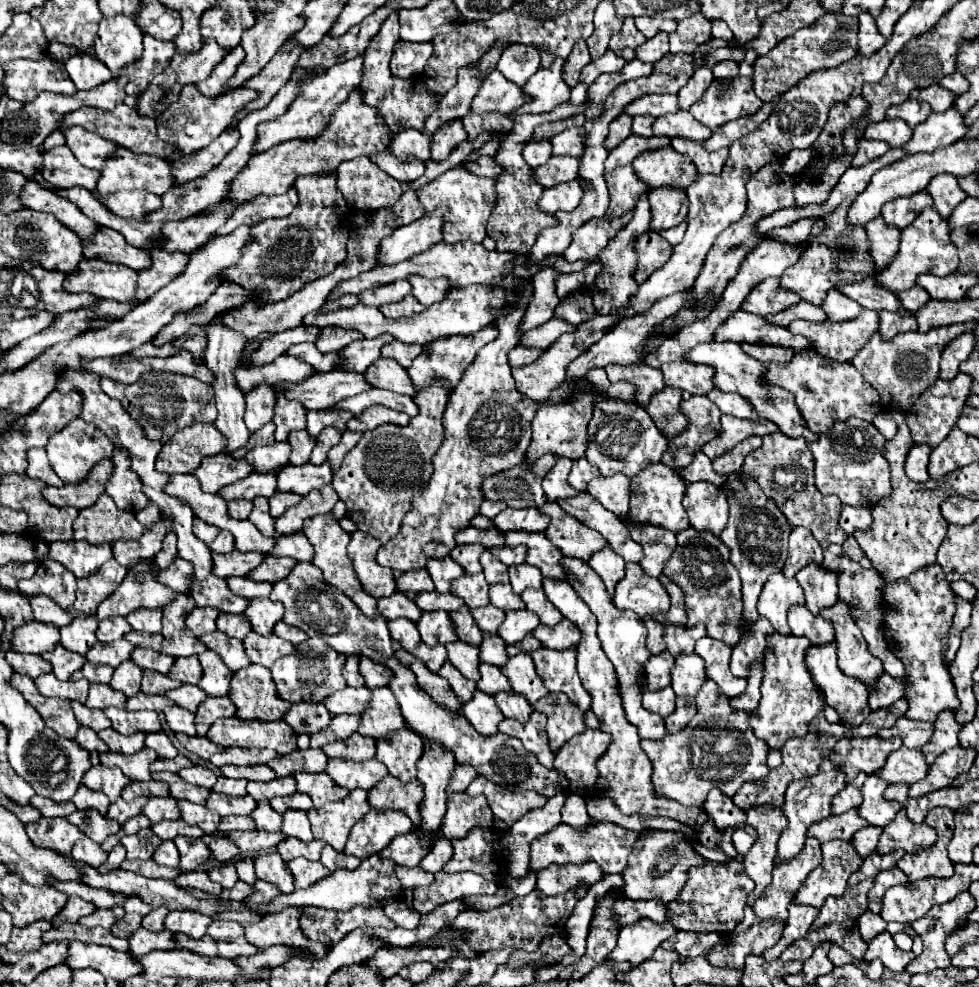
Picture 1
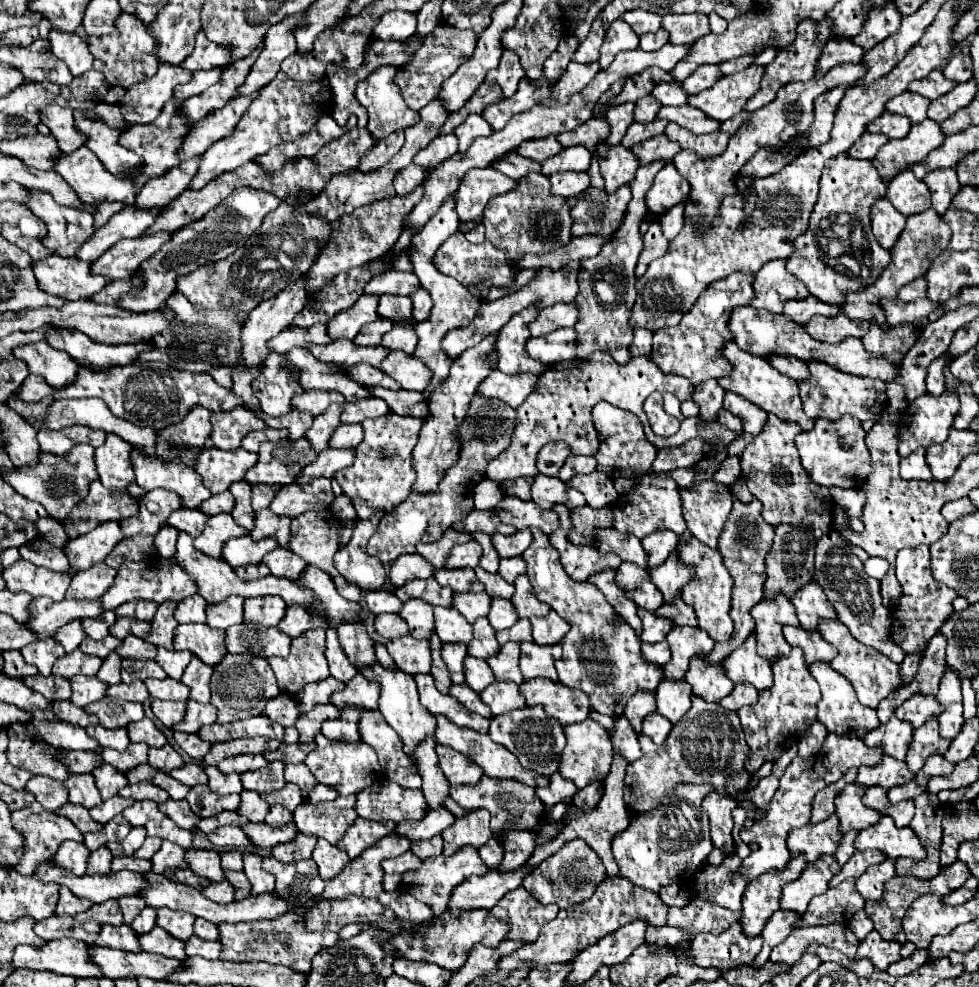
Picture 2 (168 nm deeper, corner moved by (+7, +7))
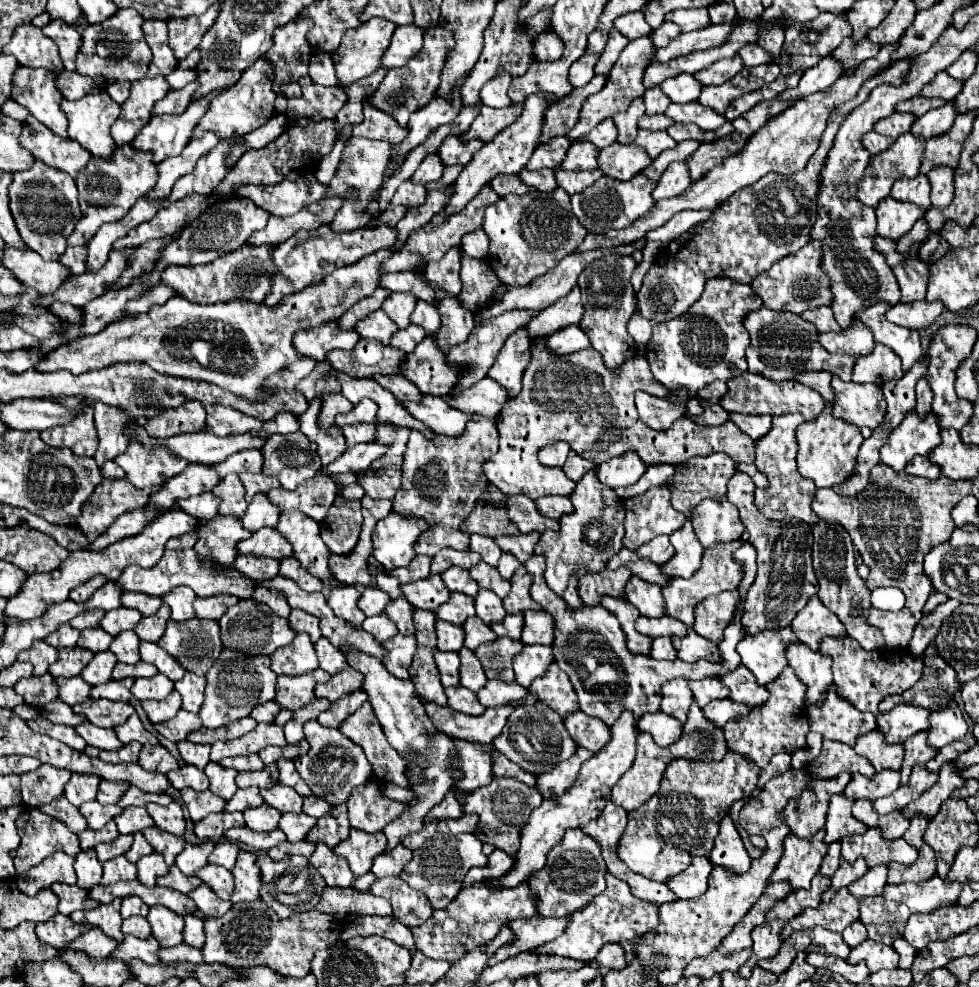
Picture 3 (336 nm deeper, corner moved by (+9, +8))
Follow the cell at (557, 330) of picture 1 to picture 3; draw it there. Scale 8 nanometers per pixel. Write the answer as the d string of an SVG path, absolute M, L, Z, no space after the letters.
M575 286L569 296L559 298L549 308L541 310L535 318L531 318L531 324L527 326L527 332L531 338L535 336L551 336L553 332L559 332L571 324L579 324L583 318L583 302L579 286Z

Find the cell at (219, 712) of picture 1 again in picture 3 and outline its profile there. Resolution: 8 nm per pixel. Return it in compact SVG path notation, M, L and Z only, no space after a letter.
M179 710L171 720L155 724L155 730L171 742L181 742L181 740L185 740L185 736L189 732L199 730L199 728L201 728L199 716L193 712L183 712L183 710Z

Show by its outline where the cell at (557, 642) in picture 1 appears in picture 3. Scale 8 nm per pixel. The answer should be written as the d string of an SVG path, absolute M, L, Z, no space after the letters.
M525 612L525 626L521 634L523 644L553 644L553 620L547 612Z

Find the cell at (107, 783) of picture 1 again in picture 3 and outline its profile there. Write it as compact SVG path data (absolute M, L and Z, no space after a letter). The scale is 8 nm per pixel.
M101 780L99 784L99 792L97 792L97 802L101 804L117 804L119 798L127 792L129 784L115 784L115 782L107 782L107 780Z

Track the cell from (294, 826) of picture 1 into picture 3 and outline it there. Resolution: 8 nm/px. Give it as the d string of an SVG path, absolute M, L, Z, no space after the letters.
M263 804L259 808L247 808L247 812L243 812L247 828L255 830L255 832L271 832L279 826L279 818L281 812L275 812L275 808Z

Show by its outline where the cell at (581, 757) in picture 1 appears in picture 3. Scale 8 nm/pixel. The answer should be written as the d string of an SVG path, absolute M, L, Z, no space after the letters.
M581 710L569 714L565 718L565 726L567 726L571 738L575 740L575 744L583 746L591 752L599 752L599 748L603 748L607 738L611 738L609 728L599 718L591 718Z

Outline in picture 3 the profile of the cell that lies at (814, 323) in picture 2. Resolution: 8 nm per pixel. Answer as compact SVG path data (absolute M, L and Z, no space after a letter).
M859 320L855 322L855 328L849 328L843 332L821 334L819 342L831 354L849 354L855 358L869 356L875 346L871 330L865 328L865 324L861 324Z

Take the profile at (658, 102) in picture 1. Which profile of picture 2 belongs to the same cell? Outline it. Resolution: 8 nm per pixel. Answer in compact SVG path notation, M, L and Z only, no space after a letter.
M679 81L655 85L651 95L653 95L661 105L685 105L685 103L687 103L687 93L681 89Z

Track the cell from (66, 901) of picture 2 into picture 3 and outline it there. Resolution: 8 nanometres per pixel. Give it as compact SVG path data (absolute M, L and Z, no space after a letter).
M53 884L51 890L59 898L59 912L61 914L71 914L73 910L91 910L99 906L99 902L91 900L87 892L83 892L79 886L69 886L69 884Z

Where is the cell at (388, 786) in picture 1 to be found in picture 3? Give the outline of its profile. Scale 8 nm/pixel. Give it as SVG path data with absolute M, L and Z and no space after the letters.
M371 780L363 784L363 788L355 788L351 792L351 800L347 800L351 828L375 834L381 832L395 816L399 816L405 808L403 802L389 800L381 794L381 784Z

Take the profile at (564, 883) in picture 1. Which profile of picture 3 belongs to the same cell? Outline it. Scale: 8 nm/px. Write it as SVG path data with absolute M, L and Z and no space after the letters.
M581 828L567 830L563 840L555 848L551 848L551 852L547 854L545 868L531 874L529 878L531 890L539 898L537 912L543 916L565 916L583 908L583 904L591 902L597 894L603 892L605 872L607 872L607 866L601 856L601 848L597 840L593 840Z

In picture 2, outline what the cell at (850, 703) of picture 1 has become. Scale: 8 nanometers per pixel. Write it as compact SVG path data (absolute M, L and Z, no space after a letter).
M817 661L813 665L809 665L811 675L815 677L815 681L821 687L821 701L819 701L819 711L817 711L817 719L821 723L825 723L829 733L837 733L837 735L849 735L849 737L865 737L871 729L875 729L879 725L877 713L871 707L865 707L857 701L857 693L853 693L853 685L841 677L837 671L831 669L829 663Z

